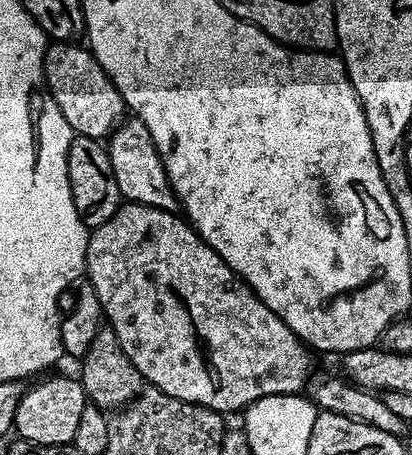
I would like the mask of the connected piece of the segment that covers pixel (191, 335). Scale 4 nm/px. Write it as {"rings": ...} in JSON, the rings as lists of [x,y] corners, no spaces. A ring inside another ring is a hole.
{"rings":[[[123,203],[100,228],[90,233],[90,242],[86,252],[86,272],[88,284],[94,288],[96,295],[102,304],[102,312],[109,328],[116,331],[116,339],[120,339],[120,347],[124,347],[124,355],[132,359],[136,371],[142,376],[143,382],[147,386],[164,391],[181,401],[187,401],[193,405],[203,405],[212,411],[229,415],[239,409],[245,411],[257,400],[264,399],[265,396],[283,396],[288,393],[301,394],[306,388],[306,382],[312,374],[310,367],[311,350],[307,348],[302,340],[295,335],[278,317],[277,313],[265,305],[256,296],[253,289],[242,280],[241,277],[220,259],[220,255],[198,234],[197,229],[190,224],[189,220],[178,218],[177,212],[169,213],[163,209],[157,209],[151,205],[135,205],[133,203]]]}

